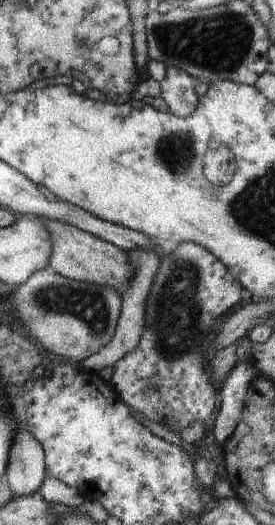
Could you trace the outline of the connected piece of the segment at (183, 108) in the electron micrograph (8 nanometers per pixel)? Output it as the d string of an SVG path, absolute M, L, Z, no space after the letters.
M169 67L161 85L161 97L168 104L169 111L181 118L187 118L198 107L194 86L196 79L185 71Z

